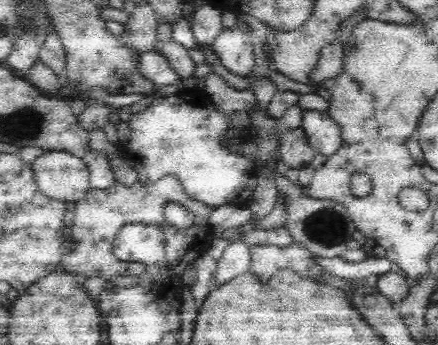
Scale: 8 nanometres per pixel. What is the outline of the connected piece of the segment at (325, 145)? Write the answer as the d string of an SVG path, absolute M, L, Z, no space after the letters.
M300 109L302 115L302 130L306 133L308 145L315 153L326 158L334 156L342 148L341 130L338 123L328 112L318 112L317 109Z

